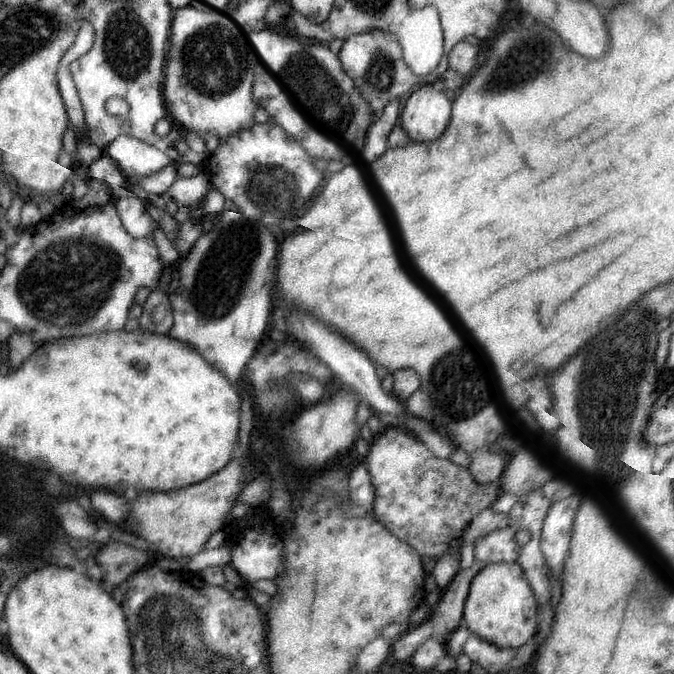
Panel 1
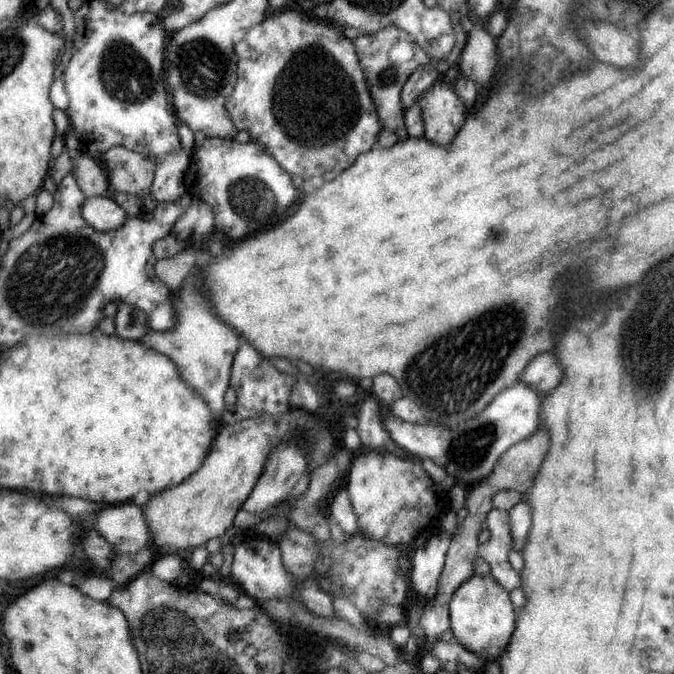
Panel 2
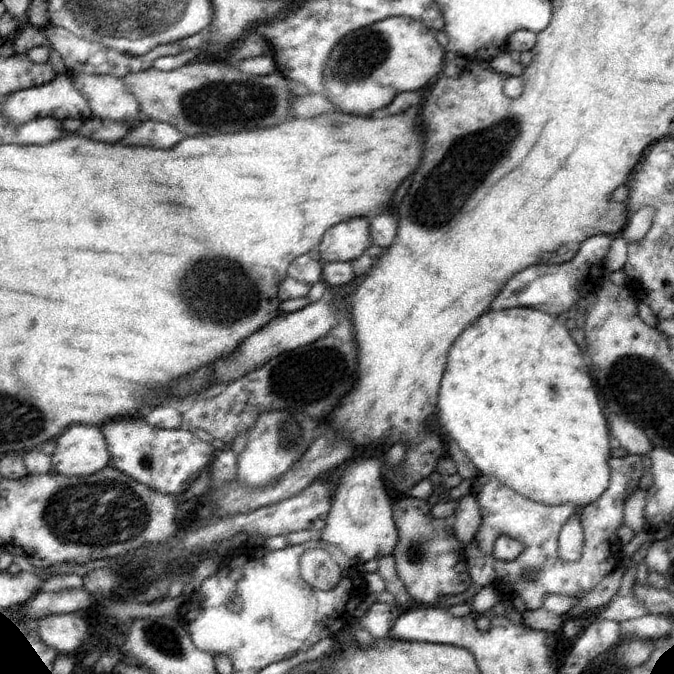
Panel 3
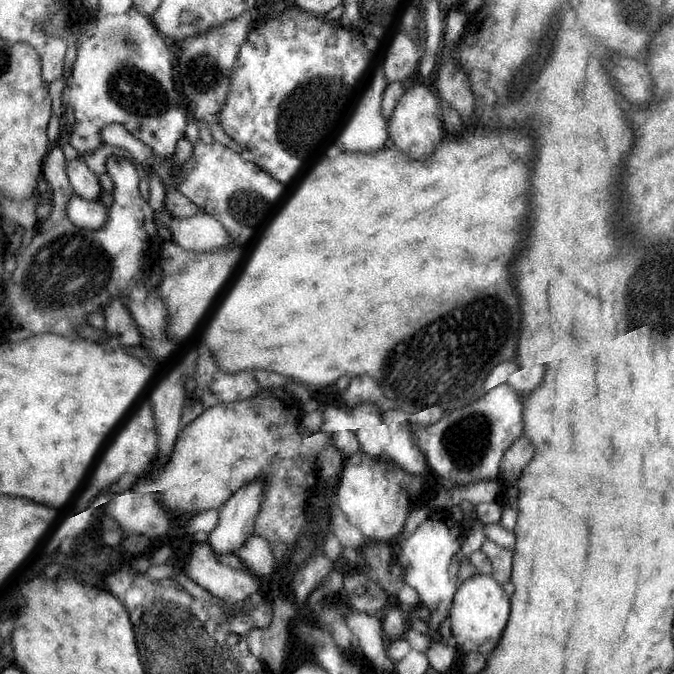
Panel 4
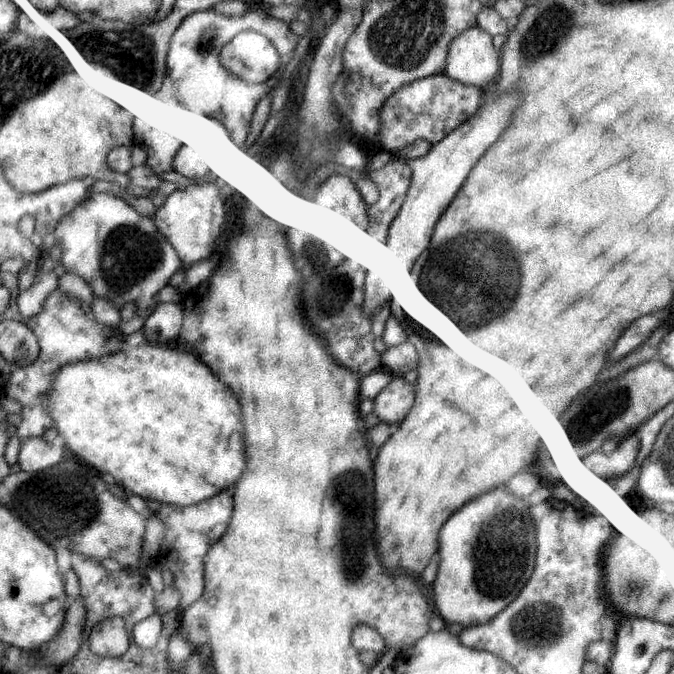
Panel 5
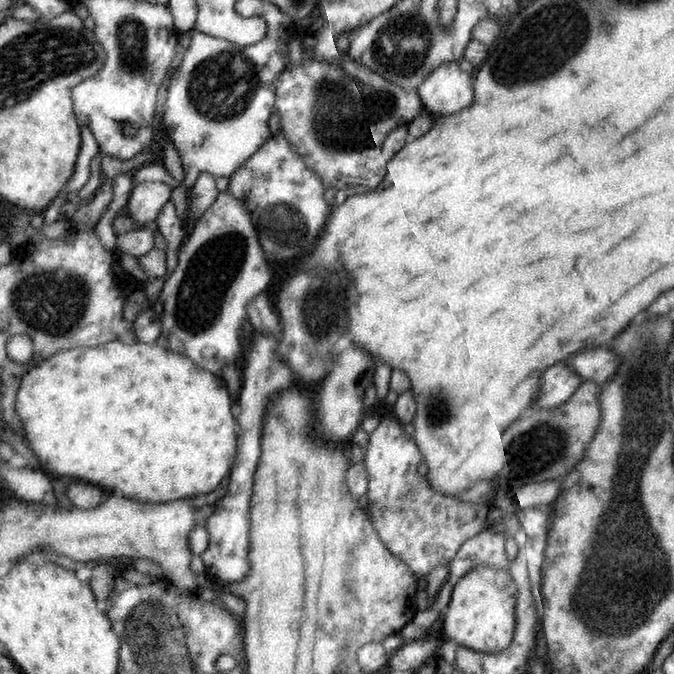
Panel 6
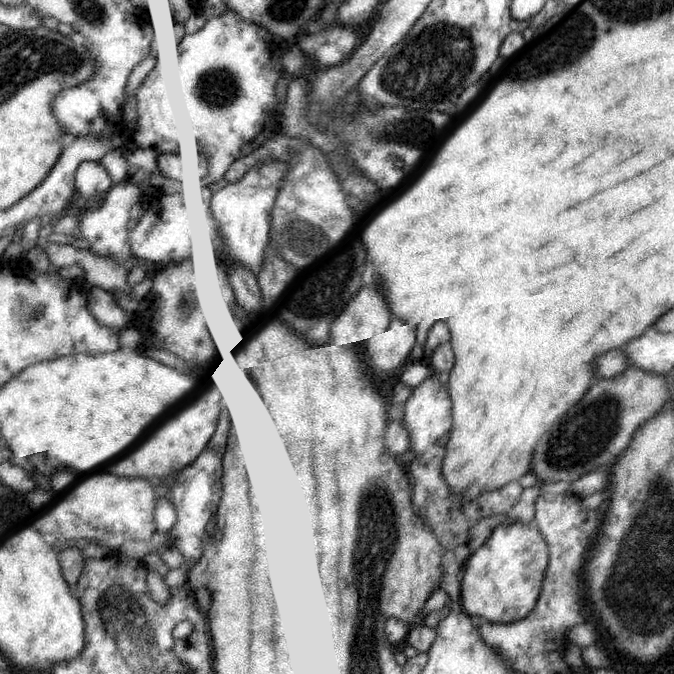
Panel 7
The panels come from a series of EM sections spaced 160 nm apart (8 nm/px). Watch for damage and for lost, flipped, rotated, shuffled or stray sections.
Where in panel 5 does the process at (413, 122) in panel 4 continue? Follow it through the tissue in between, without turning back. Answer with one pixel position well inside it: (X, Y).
(471, 59)

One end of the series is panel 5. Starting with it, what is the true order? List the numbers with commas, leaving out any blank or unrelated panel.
5, 3, 7, 6, 1, 2, 4

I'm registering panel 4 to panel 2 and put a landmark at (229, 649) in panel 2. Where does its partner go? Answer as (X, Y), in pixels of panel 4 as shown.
(224, 635)

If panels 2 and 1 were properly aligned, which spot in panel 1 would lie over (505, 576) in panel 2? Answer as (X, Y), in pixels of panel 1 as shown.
(527, 569)

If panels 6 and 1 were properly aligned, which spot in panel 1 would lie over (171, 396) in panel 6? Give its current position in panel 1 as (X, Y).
(186, 382)

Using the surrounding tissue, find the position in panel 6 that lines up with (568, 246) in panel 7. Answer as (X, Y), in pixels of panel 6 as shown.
(572, 241)

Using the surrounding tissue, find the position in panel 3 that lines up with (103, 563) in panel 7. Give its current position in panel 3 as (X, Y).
(654, 297)

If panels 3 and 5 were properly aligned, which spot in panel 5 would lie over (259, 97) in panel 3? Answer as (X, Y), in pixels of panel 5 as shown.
(548, 472)

